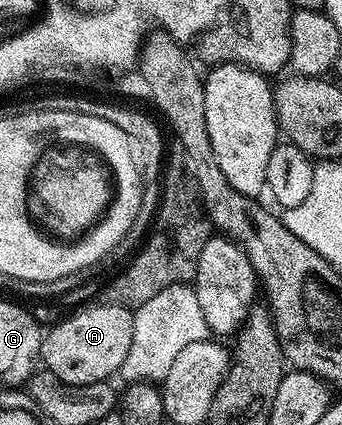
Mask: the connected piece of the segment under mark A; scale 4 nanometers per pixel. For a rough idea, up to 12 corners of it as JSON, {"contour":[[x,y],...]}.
{"contour":[[85,307],[44,332],[40,362],[59,381],[112,380],[134,312]]}

